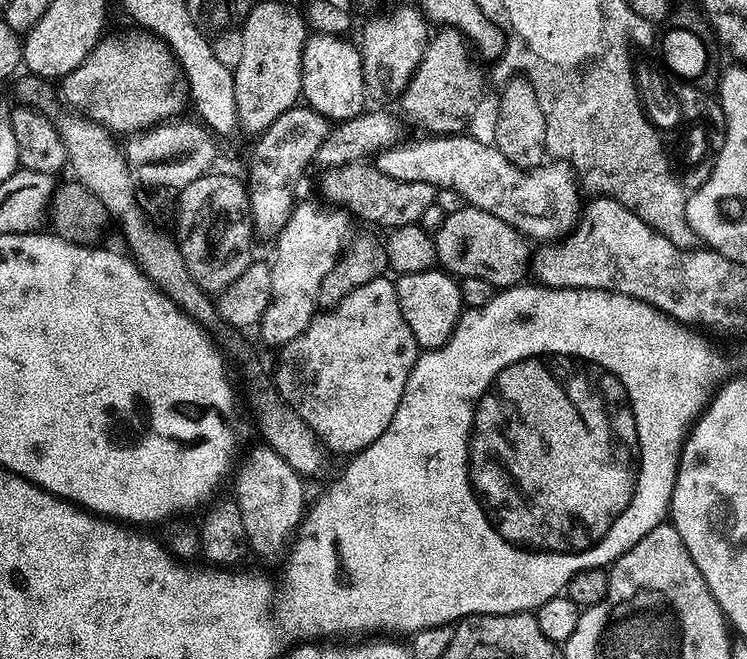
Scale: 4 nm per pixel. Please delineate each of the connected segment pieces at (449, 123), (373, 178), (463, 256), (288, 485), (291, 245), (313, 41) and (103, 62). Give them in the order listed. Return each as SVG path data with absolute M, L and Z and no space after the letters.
M441 27L429 39L422 62L416 68L398 103L409 118L432 134L460 134L472 120L480 104L480 68L470 45L456 28Z
M361 162L325 167L324 177L320 180L320 192L329 205L351 214L361 216L383 230L391 230L398 226L419 224L423 212L431 204L436 203L435 184L430 182L402 182L398 178L390 178L390 174L382 174L375 163Z
M465 206L462 210L454 210L447 213L442 222L442 226L434 233L436 242L436 259L439 267L443 271L457 277L463 278L486 278L486 282L492 284L493 289L503 290L505 288L515 288L525 283L530 272L530 261L534 255L529 241L514 231L502 218L494 218L494 214L486 214L486 210Z
M267 446L252 448L244 456L244 461L235 469L236 472L236 492L234 498L238 502L238 510L242 510L242 526L246 544L249 549L252 548L258 555L264 556L267 552L285 551L286 545L293 539L294 531L299 527L306 511L306 500L304 504L304 484L300 473L295 472L274 450Z
M297 203L286 226L274 241L276 261L271 261L270 264L272 297L258 325L258 333L268 344L286 345L298 338L298 334L302 334L306 326L310 326L313 316L318 312L318 286L322 286L322 278L330 274L340 258L342 245L345 243L344 235L348 232L349 217L343 211L323 207Z
M312 34L304 43L302 60L302 100L330 122L354 118L365 111L364 71L360 61L360 49L340 34Z
M145 30L120 32L117 36L105 35L94 46L94 50L74 69L63 77L62 100L77 113L83 114L96 124L103 124L113 133L143 134L148 129L179 117L186 104L186 83L179 62L165 40Z

